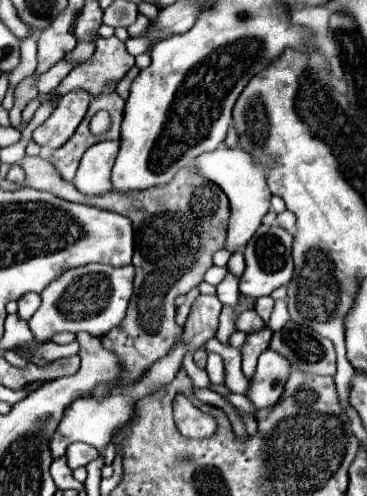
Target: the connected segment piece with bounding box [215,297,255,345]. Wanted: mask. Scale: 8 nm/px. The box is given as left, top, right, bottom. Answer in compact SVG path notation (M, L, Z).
M245 297L243 303L238 304L236 307L229 307L224 305L219 316L219 326L216 333L216 338L223 344L229 344L229 338L235 332L235 319L239 311L251 309L251 305L255 303L255 299Z

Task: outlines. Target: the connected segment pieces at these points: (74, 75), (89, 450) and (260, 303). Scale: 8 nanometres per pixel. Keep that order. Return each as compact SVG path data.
M117 37L97 39L97 49L93 57L81 65L77 65L57 87L59 95L65 95L77 87L89 91L91 95L99 95L105 89L105 83L113 81L119 83L119 79L135 65L135 57L127 53L125 43L121 43Z
M73 443L69 445L65 457L67 457L67 465L71 469L77 469L81 465L89 465L91 461L95 461L101 453L97 449L93 449L91 445L85 445L85 443Z
M261 297L261 299L257 299L257 303L255 303L255 311L257 311L257 315L267 323L269 321L269 315L271 315L271 311L273 311L273 299L271 297Z

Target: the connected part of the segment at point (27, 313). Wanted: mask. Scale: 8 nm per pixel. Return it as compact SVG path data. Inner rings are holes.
M27 293L25 297L19 299L19 317L21 319L31 319L33 313L39 309L39 295L37 293Z

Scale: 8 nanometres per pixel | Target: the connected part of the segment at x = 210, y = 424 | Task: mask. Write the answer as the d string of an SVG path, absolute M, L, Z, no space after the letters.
M179 393L173 401L173 417L177 429L191 439L205 439L217 431L217 421L193 407L193 403L183 393Z

